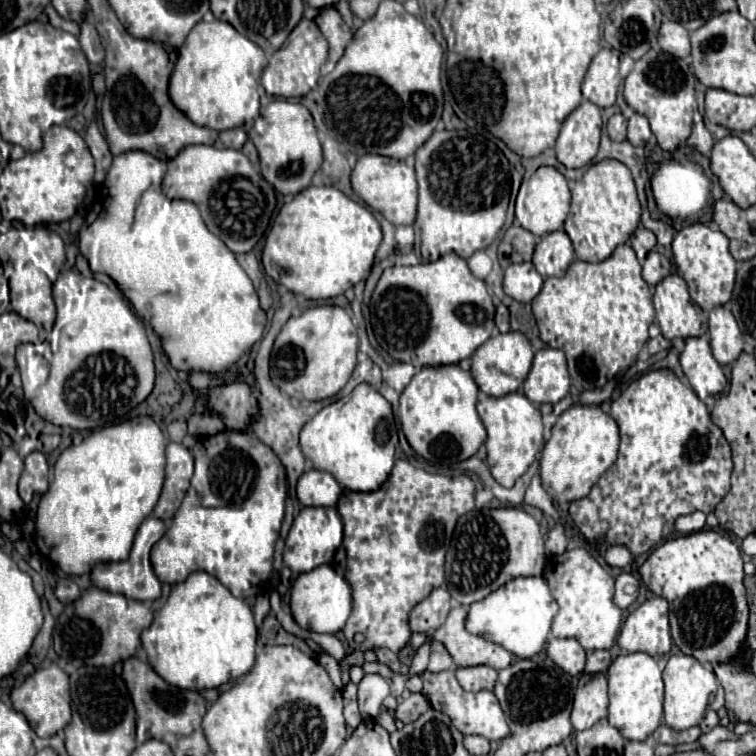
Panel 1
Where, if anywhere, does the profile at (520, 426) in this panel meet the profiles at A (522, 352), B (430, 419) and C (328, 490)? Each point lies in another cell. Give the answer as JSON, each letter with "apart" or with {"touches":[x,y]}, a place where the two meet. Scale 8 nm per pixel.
{"A":{"touches":[502,395]},"B":{"touches":[481,421]},"C":"apart"}

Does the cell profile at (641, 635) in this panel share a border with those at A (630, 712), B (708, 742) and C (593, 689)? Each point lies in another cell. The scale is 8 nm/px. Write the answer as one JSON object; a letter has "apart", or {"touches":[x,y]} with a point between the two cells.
{"A":{"touches":[644,653]},"B":"apart","C":"apart"}

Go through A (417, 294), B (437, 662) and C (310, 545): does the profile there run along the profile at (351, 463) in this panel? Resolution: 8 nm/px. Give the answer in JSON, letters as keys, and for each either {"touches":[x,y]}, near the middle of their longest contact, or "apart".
{"A":"apart","B":"apart","C":"apart"}

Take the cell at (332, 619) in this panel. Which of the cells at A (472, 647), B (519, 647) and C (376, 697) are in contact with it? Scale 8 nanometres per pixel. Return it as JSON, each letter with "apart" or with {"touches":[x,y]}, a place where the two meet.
{"A":"apart","B":"apart","C":"apart"}

